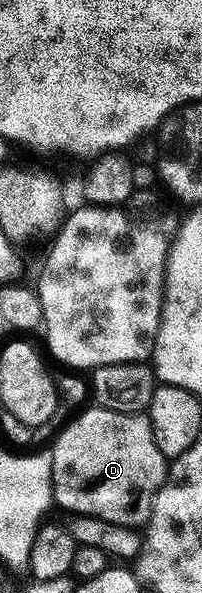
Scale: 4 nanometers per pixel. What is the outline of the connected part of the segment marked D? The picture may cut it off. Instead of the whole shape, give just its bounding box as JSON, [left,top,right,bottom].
[51,408,169,526]

